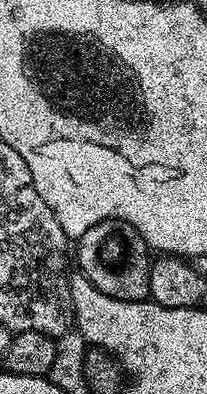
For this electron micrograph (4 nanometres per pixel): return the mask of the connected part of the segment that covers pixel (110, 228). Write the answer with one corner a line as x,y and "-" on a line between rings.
107,218
90,227
75,243
79,273
86,275
90,284
114,300
143,302
149,297
150,268
154,258
142,236
128,222

